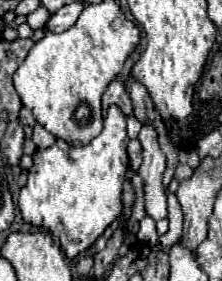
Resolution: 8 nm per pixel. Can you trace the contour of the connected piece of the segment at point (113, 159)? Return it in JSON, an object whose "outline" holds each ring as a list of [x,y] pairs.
{"outline":[[[111,105],[101,135],[97,135],[89,145],[73,147],[59,139],[53,147],[35,151],[33,167],[29,169],[27,185],[21,187],[17,205],[25,223],[43,227],[61,241],[67,259],[85,253],[121,215],[121,193],[129,165],[127,143],[125,117],[119,107]]]}

